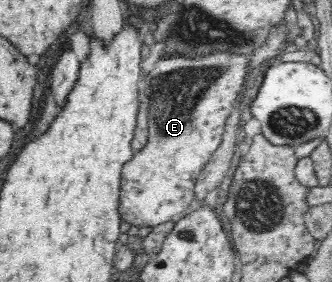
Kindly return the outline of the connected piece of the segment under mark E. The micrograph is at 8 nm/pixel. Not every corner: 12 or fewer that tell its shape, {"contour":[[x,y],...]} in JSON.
{"contour":[[176,53],[144,79],[148,145],[120,216],[193,208],[249,55]]}

